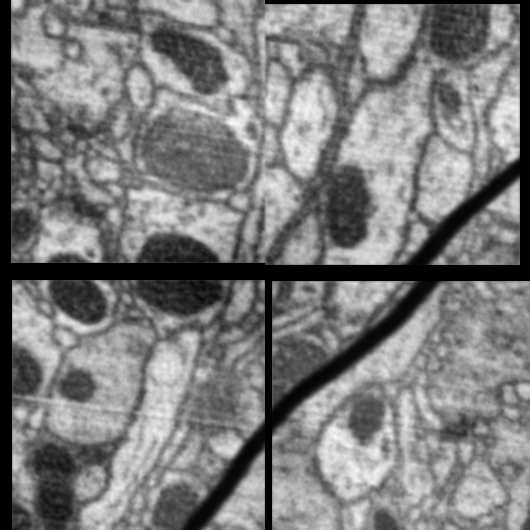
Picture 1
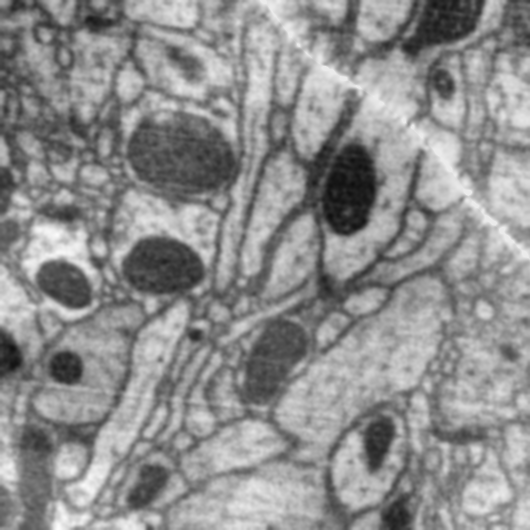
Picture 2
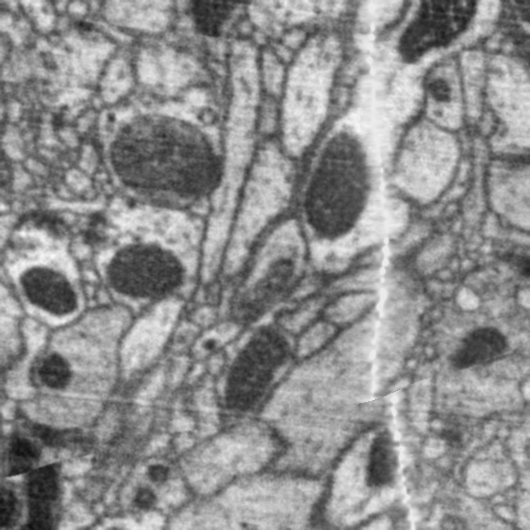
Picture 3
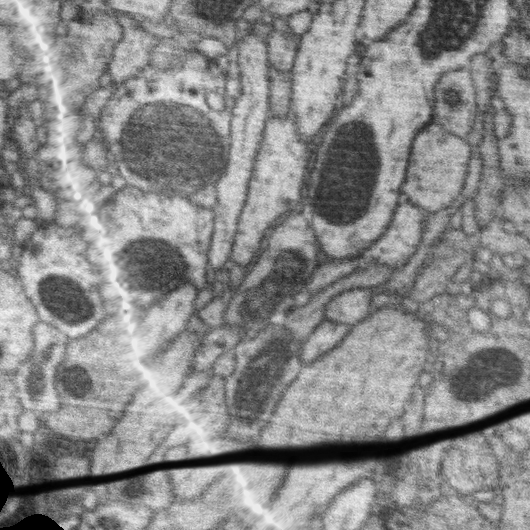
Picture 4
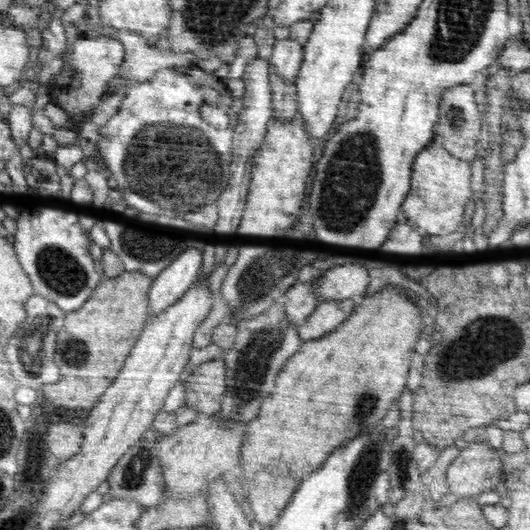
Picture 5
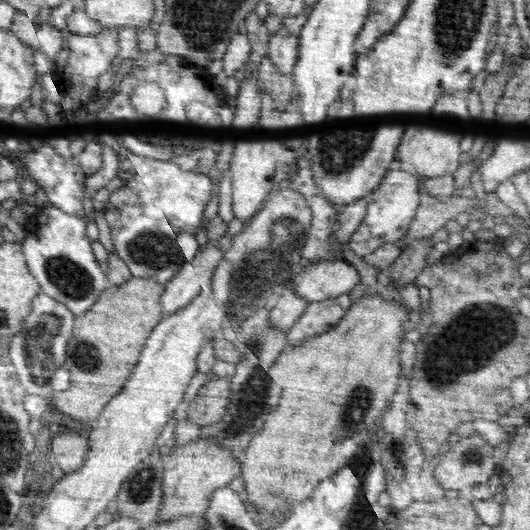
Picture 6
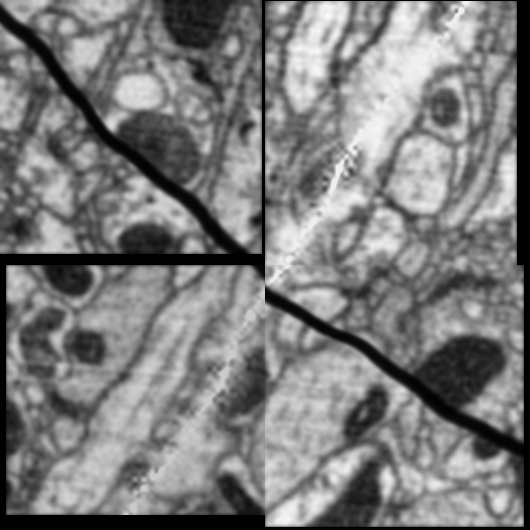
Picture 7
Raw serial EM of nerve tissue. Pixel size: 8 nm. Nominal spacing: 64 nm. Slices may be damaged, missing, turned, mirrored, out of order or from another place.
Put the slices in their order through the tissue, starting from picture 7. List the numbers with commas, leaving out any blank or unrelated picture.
7, 6, 5, 4, 3, 2, 1

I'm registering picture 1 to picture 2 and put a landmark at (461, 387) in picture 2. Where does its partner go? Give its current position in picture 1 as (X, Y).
(448, 384)

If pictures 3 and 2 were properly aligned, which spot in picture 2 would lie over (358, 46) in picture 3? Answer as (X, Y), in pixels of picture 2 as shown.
(360, 29)

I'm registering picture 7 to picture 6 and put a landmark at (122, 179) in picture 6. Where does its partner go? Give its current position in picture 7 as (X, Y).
(115, 176)

